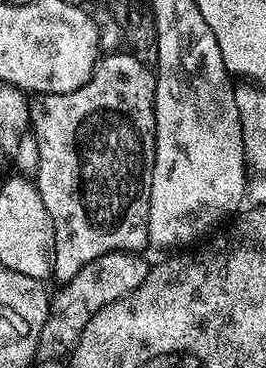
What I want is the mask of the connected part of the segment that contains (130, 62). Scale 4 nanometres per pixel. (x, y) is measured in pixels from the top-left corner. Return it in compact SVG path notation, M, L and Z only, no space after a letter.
M125 52L110 53L107 57L105 54L84 87L71 93L38 95L30 101L30 129L38 141L36 184L54 228L52 277L58 283L72 280L92 259L100 259L100 255L145 250L150 239L148 215L156 135L156 73L142 58Z

